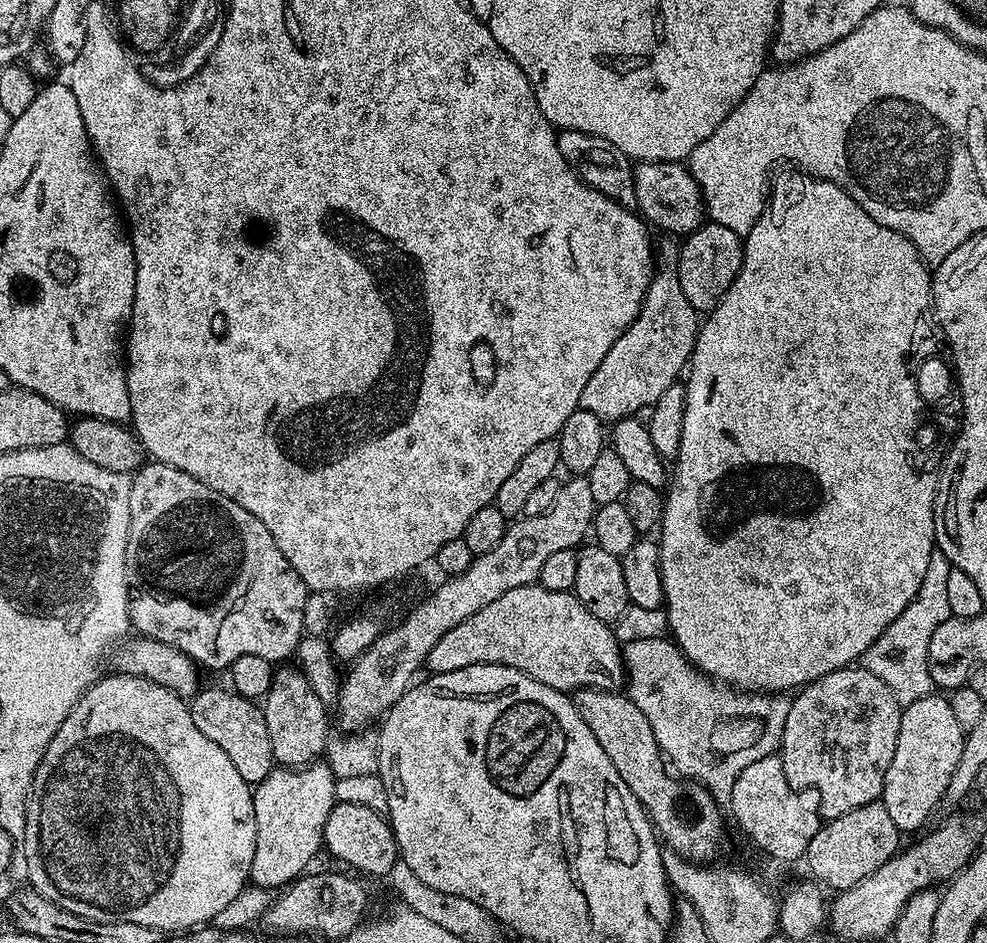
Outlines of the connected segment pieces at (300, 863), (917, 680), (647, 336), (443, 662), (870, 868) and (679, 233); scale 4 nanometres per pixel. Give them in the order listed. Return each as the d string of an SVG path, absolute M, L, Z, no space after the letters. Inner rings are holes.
M313 762L303 768L273 767L272 773L255 785L252 801L256 849L250 877L255 887L283 889L307 869L304 867L315 858L316 851L321 851L326 818L330 818L330 810L338 802L336 782L327 763Z
M932 551L918 594L909 602L906 610L902 610L902 614L898 614L898 618L894 618L894 622L890 622L890 626L886 626L886 630L882 630L882 634L878 634L876 641L864 651L862 667L870 670L874 678L882 678L882 682L890 686L894 698L902 706L933 695L934 685L928 665L930 638L934 638L934 630L938 630L938 626L942 626L942 622L946 622L952 615L946 594L948 575L952 568L946 554Z
M657 267L652 273L638 318L630 322L618 342L610 346L598 370L590 374L586 390L582 390L580 407L599 420L615 422L635 417L642 406L656 404L658 398L662 398L668 387L677 383L687 369L701 323L694 306L690 306L690 302L686 302L686 294L682 294L675 267Z
M538 582L494 598L490 606L482 606L478 614L442 634L430 650L426 668L435 674L471 664L501 664L565 694L575 693L577 688L614 692L626 684L624 653L615 631L594 618L572 592L546 590Z
M884 803L858 806L858 810L850 810L850 814L842 814L821 823L818 834L810 838L806 861L808 860L808 868L812 871L811 879L819 882L825 889L843 890L854 886L862 882L862 878L874 874L878 866L882 866L891 856L901 851L900 839L900 828L894 826L894 818L890 818L890 810L886 810Z
M667 160L666 162L637 163L634 168L634 194L639 215L649 225L657 224L665 228L665 233L676 238L689 236L705 223L706 209L704 196L700 193L698 182L693 178L683 163Z

